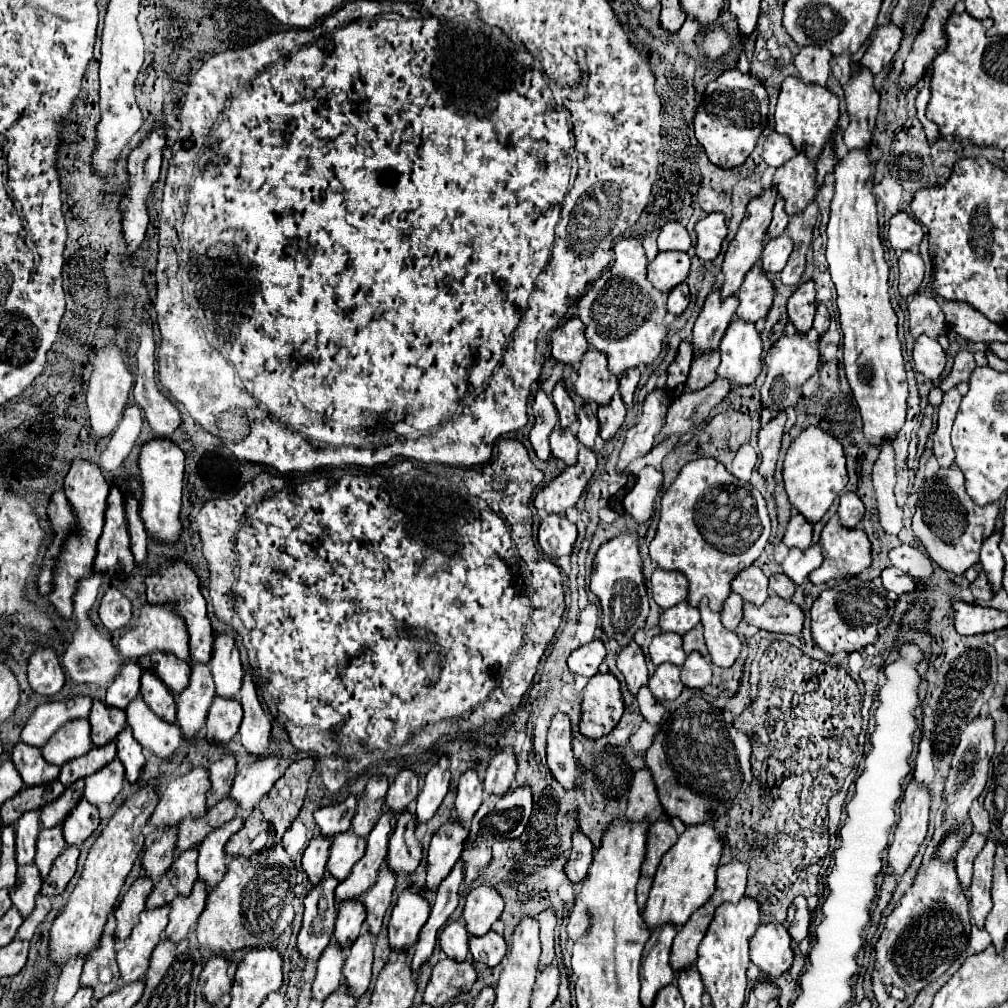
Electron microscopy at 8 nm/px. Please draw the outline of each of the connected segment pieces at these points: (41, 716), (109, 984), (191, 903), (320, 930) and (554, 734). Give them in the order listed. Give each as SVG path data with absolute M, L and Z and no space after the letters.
M81 694L71 700L53 700L39 704L29 716L21 732L21 740L25 744L41 748L57 728L61 728L71 718L89 716L89 710L91 710L91 698Z
M103 934L101 944L87 956L81 986L91 986L95 992L95 1000L111 994L119 986L119 968L115 958L115 942L113 934Z
M195 880L189 896L177 896L177 900L173 900L169 912L169 924L165 928L165 936L169 940L179 942L189 934L193 922L199 920L199 914L205 908L205 898L207 898L205 884Z
M327 872L321 884L315 884L311 892L305 896L305 916L297 938L297 948L303 958L317 960L333 936L337 916L335 908L337 884L339 882L333 880L333 876L329 876Z
M565 714L551 718L547 730L547 766L553 778L567 790L573 790L577 778L581 778L581 768L571 748L571 726Z

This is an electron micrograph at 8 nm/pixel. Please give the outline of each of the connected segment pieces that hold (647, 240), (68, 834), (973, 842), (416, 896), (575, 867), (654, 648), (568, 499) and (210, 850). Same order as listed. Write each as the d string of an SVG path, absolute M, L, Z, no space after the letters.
M653 230L653 232L649 232L645 238L643 238L643 248L645 248L645 252L647 252L647 258L649 260L653 260L655 256L657 256L657 234L659 234L659 230Z
M85 798L77 802L77 808L67 816L63 824L63 836L69 846L79 846L83 840L91 836L91 832L99 826L99 810L89 804Z
M973 832L973 834L967 838L967 842L959 848L959 852L957 852L955 866L957 866L957 874L959 874L959 880L961 880L963 890L967 890L969 884L971 884L973 860L975 860L975 856L981 852L981 848L985 846L985 842L987 842L987 836L985 836L985 834Z
M409 886L399 894L399 900L391 912L391 920L389 920L389 942L393 948L397 950L409 950L415 940L417 934L421 932L423 924L429 918L429 910L431 904L425 898L421 888Z
M577 830L575 836L573 836L573 848L571 848L571 856L565 864L565 874L567 878L577 884L581 880L585 880L587 876L587 870L591 866L591 860L593 860L593 844L589 842L589 838Z
M673 632L657 634L649 644L649 658L655 666L665 664L665 662L671 662L675 666L683 666L687 656L683 652L681 636L673 634Z
M581 446L577 464L563 470L557 478L553 478L537 492L533 500L535 508L539 512L545 510L547 514L565 514L567 508L577 504L581 492L585 490L589 478L595 472L595 466L597 466L595 452L591 448Z
M235 816L229 820L229 824L223 824L217 828L217 832L209 832L205 840L199 844L199 878L207 884L207 888L213 888L221 876L227 870L227 854L225 854L225 844L227 840L243 828L243 818Z

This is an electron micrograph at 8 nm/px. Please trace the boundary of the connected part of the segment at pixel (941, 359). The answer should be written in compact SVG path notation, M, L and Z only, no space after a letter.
M919 336L915 340L915 348L913 348L913 362L915 362L917 372L921 372L925 378L937 382L945 368L945 352L935 338Z

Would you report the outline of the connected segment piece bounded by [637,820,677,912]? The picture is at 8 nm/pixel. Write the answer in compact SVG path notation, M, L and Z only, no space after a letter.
M655 820L653 824L649 824L649 832L647 832L647 852L645 852L645 860L641 864L641 876L639 876L639 882L637 882L637 904L639 904L639 910L641 912L645 908L647 894L651 890L655 870L657 870L663 854L675 842L677 842L677 832L669 824L669 820Z

